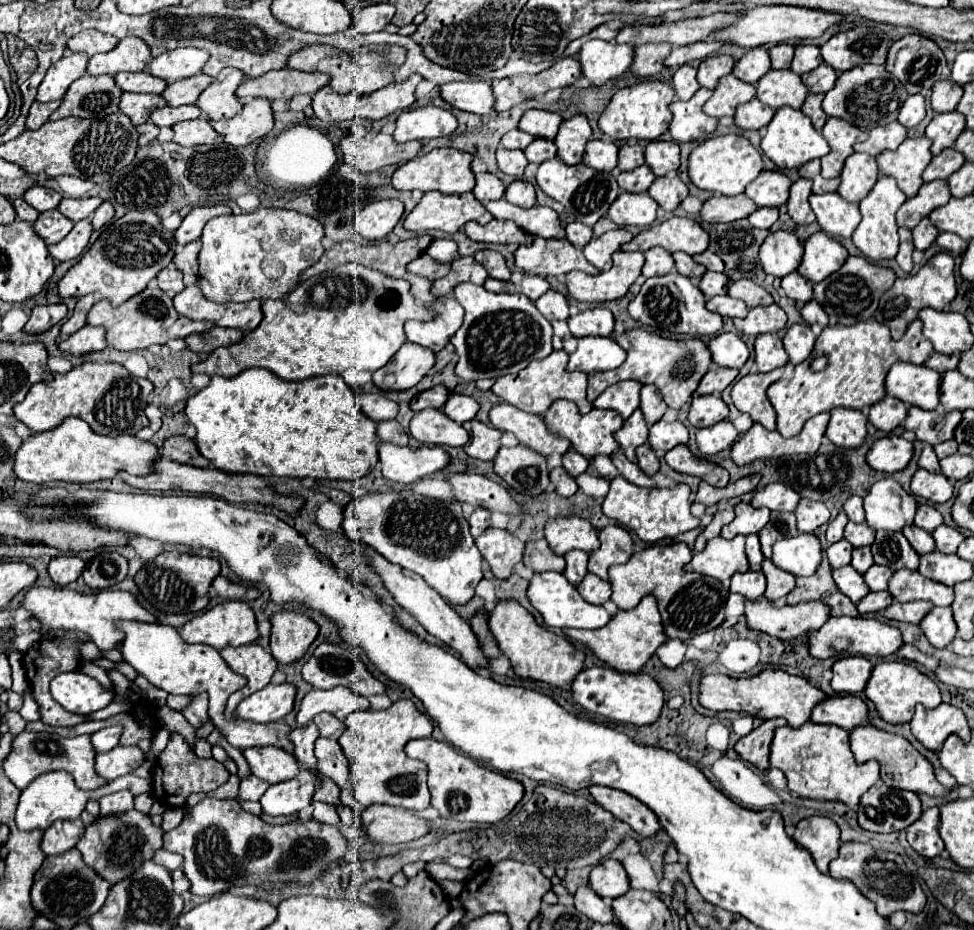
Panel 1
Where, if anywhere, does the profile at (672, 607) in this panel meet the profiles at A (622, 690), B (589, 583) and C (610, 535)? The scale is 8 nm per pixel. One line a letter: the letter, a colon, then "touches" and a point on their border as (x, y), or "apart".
A: apart
B: touches (610, 589)
C: touches (619, 563)

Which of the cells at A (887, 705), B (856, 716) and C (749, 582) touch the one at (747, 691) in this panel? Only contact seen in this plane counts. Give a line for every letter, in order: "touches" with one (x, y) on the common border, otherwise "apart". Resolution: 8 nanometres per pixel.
A: apart
B: touches (814, 707)
C: apart

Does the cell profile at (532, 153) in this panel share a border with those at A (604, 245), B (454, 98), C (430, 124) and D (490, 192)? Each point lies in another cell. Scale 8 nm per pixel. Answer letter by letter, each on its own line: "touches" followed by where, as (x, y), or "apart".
A: apart
B: apart
C: apart
D: apart

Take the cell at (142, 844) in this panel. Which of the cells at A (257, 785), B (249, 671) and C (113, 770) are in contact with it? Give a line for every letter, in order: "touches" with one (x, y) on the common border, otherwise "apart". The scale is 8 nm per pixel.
A: apart
B: apart
C: apart

